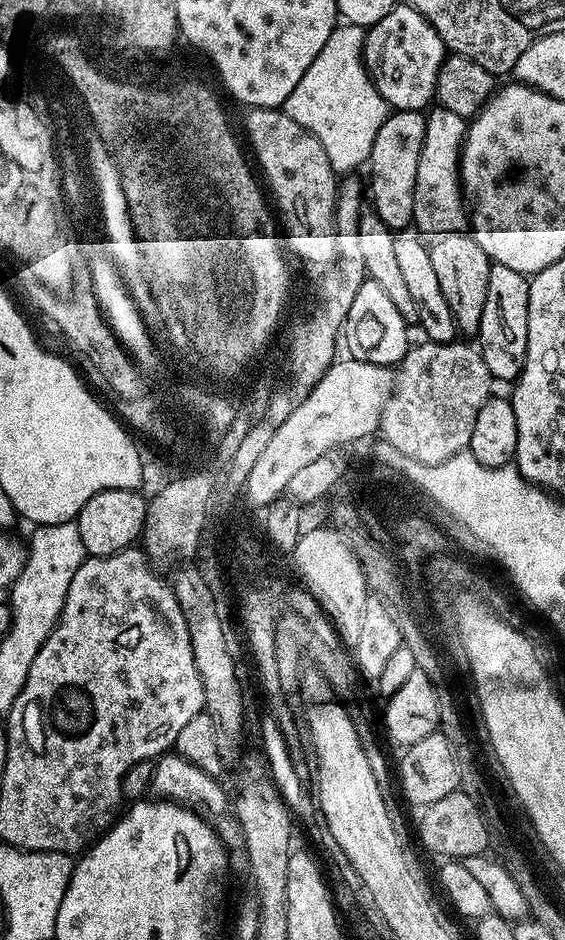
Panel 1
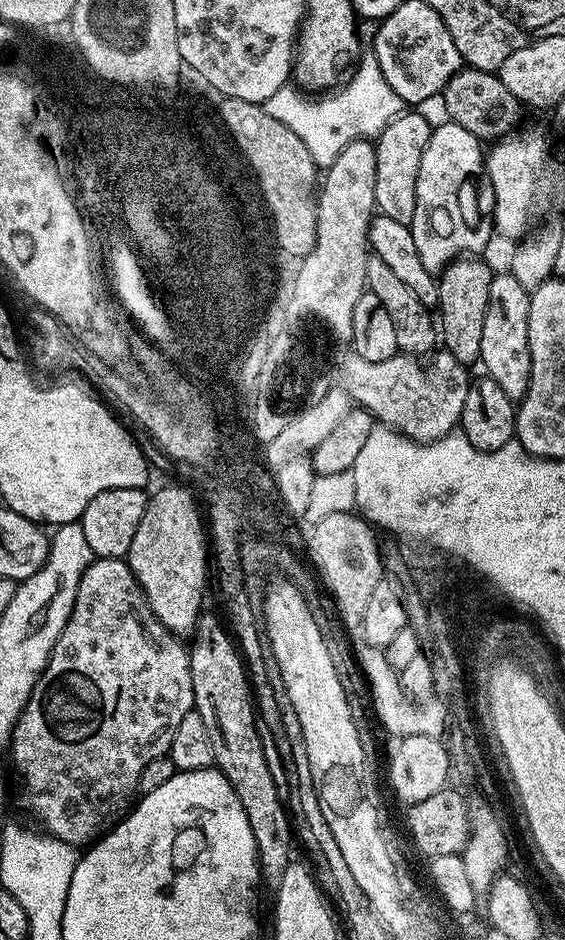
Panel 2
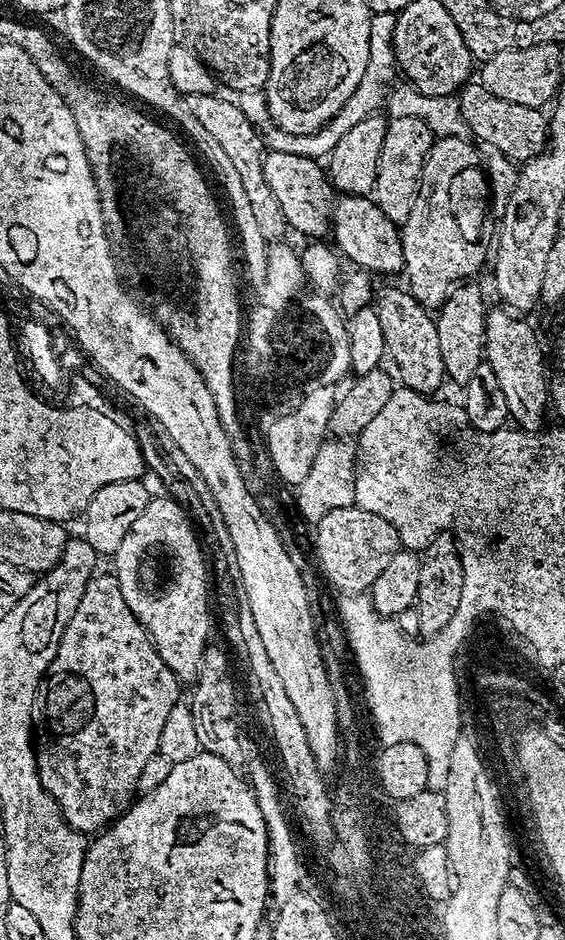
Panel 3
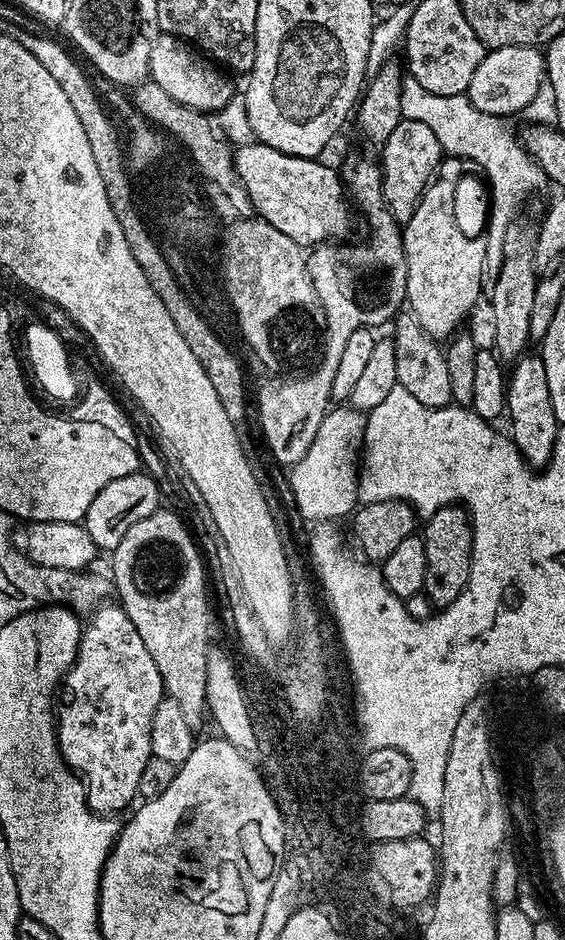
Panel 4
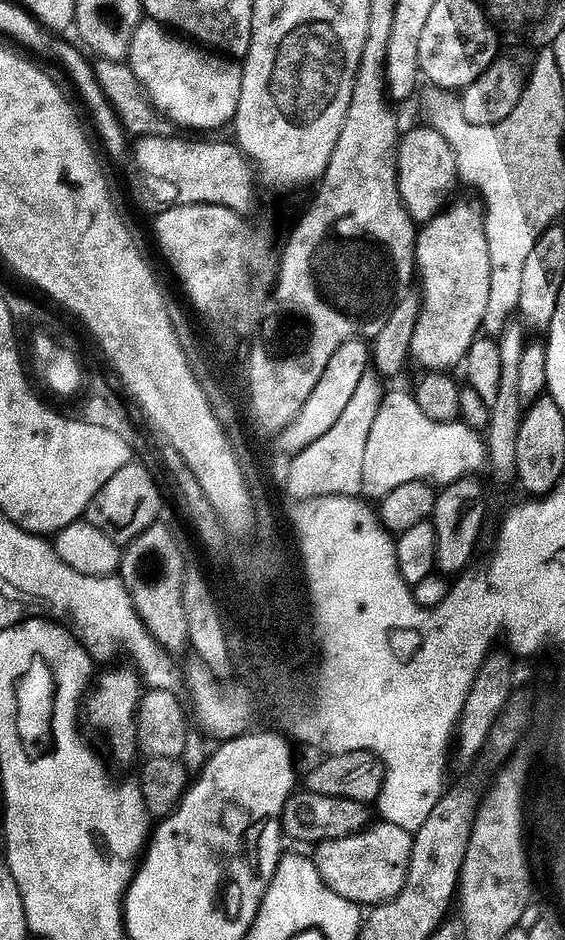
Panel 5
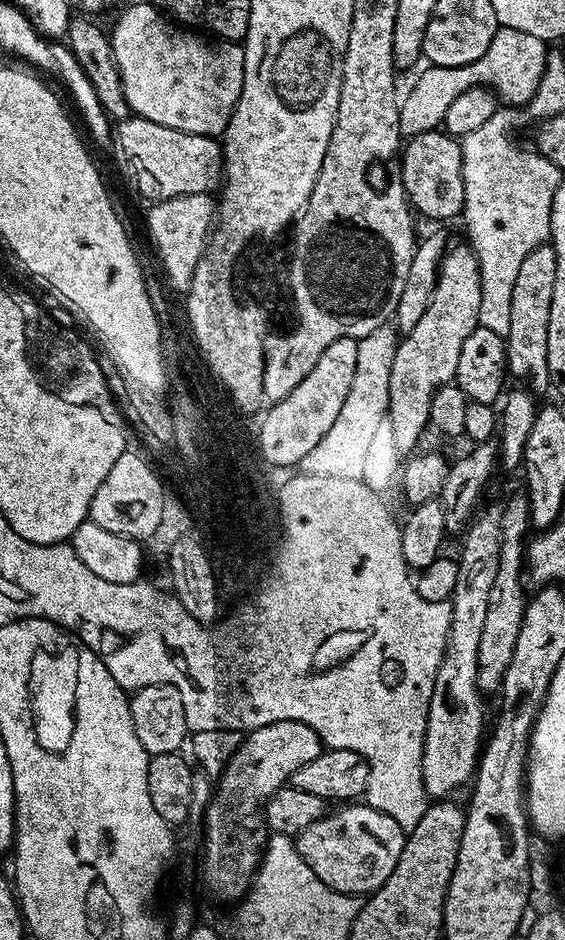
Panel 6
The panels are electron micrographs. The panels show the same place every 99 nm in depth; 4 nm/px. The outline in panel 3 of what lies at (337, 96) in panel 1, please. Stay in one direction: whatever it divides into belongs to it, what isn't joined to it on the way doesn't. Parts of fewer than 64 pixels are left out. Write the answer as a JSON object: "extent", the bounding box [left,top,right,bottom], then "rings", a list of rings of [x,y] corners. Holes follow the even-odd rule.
{"extent":[298,12,469,158],"rings":[[[378,12],[373,15],[370,22],[370,62],[366,62],[366,74],[362,74],[362,82],[358,82],[358,90],[350,94],[350,102],[338,110],[338,114],[329,124],[323,124],[317,132],[302,135],[298,138],[300,144],[316,144],[315,155],[320,158],[327,157],[338,146],[342,134],[347,134],[353,126],[358,126],[362,118],[377,115],[386,109],[389,117],[405,116],[406,118],[421,118],[430,126],[435,137],[465,137],[469,131],[465,120],[462,118],[460,101],[456,96],[427,96],[417,88],[412,87],[403,75],[398,71],[396,55],[392,39],[394,38],[394,26],[396,25],[396,13]]]}

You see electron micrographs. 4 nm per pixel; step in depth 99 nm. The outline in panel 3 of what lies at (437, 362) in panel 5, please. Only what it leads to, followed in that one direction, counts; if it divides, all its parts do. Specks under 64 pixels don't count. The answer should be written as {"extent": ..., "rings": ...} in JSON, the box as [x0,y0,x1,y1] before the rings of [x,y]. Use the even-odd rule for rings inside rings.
{"extent":[400,204,494,310],"rings":[[[414,204],[414,210],[410,210],[410,218],[400,228],[400,241],[402,242],[402,254],[404,255],[403,279],[408,279],[406,283],[407,291],[411,292],[413,298],[420,305],[429,310],[438,310],[446,302],[446,298],[451,294],[453,288],[461,282],[468,282],[480,267],[485,264],[490,256],[490,249],[494,244],[494,224],[491,219],[486,222],[482,230],[478,230],[476,238],[466,238],[458,214],[454,206],[442,206],[434,208],[436,204]]]}

